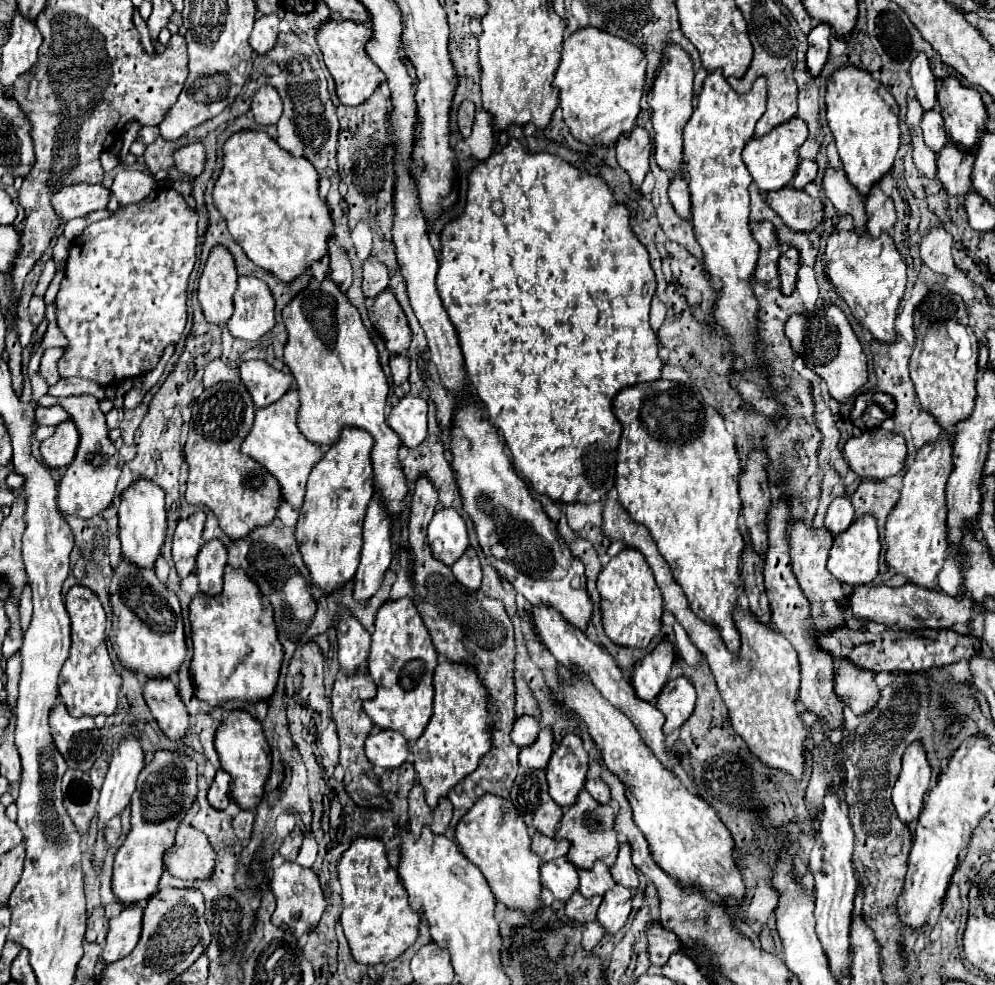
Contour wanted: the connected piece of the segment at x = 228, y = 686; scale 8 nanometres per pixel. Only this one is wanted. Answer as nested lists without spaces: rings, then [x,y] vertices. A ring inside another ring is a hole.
[[[213,538],[201,546],[195,568],[201,592],[197,592],[189,604],[193,640],[193,660],[189,672],[195,684],[195,694],[211,706],[217,706],[225,700],[269,700],[273,688],[277,686],[283,660],[283,648],[273,622],[273,606],[269,604],[267,596],[261,594],[257,584],[245,576],[245,572],[231,570],[223,578],[225,564],[227,548],[219,538]]]

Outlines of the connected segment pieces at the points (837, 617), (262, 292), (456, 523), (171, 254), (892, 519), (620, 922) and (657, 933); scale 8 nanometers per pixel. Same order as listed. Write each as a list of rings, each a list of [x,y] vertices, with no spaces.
[[[797,520],[789,526],[789,546],[791,546],[789,554],[791,554],[793,572],[799,580],[803,594],[811,602],[811,618],[815,628],[821,628],[825,632],[835,626],[845,626],[845,612],[841,610],[841,606],[845,604],[847,594],[841,582],[827,570],[827,556],[829,556],[831,544],[833,544],[833,536],[827,528],[815,530],[815,528],[809,528],[803,520]]]
[[[239,276],[239,286],[233,296],[233,304],[235,304],[235,312],[229,318],[227,328],[235,338],[257,340],[275,326],[275,312],[273,312],[275,302],[273,302],[273,296],[263,280],[259,280],[255,276]]]
[[[453,508],[437,510],[429,524],[427,540],[433,556],[445,566],[453,566],[469,548],[465,520]]]
[[[155,188],[141,202],[119,208],[111,218],[87,226],[83,230],[83,234],[77,236],[69,246],[65,278],[61,282],[61,290],[59,290],[57,300],[55,300],[55,304],[57,304],[57,326],[69,342],[67,348],[65,348],[65,354],[57,362],[61,378],[85,378],[85,380],[93,380],[99,386],[107,388],[109,384],[117,386],[123,380],[137,378],[141,374],[145,376],[147,372],[151,372],[157,366],[157,362],[161,360],[165,346],[175,344],[183,334],[183,328],[185,328],[185,322],[187,322],[187,306],[185,306],[185,302],[187,302],[187,280],[189,280],[189,274],[195,266],[195,246],[197,246],[197,212],[191,210],[185,204],[185,200],[181,198],[181,194],[177,194],[173,188]]]
[[[939,438],[933,444],[925,444],[917,450],[913,464],[909,464],[903,476],[901,498],[889,512],[885,540],[885,562],[893,574],[903,576],[907,582],[937,590],[937,574],[947,558],[947,504],[945,482],[951,474],[951,444],[947,438]]]
[[[615,884],[615,888],[605,892],[597,912],[597,920],[607,932],[613,934],[625,926],[629,912],[631,912],[631,890],[621,884]]]
[[[655,922],[649,928],[647,938],[649,938],[649,960],[653,966],[661,968],[673,952],[681,950],[681,942],[677,940],[677,936],[667,928],[663,928],[659,922]]]

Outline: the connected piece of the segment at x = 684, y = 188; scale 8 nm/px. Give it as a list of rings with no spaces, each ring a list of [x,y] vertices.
[[[673,176],[671,186],[669,186],[669,198],[675,208],[675,212],[683,218],[691,218],[691,194],[689,194],[689,184],[687,176]]]

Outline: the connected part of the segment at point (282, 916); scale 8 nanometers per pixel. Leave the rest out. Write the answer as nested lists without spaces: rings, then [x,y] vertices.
[[[285,862],[285,864],[281,864],[279,868],[273,870],[271,888],[273,888],[275,898],[277,898],[277,908],[271,916],[273,924],[293,932],[297,938],[303,932],[311,932],[317,926],[317,922],[319,922],[319,918],[321,918],[327,904],[325,904],[323,890],[319,886],[319,878],[313,870],[303,868],[297,862]]]

